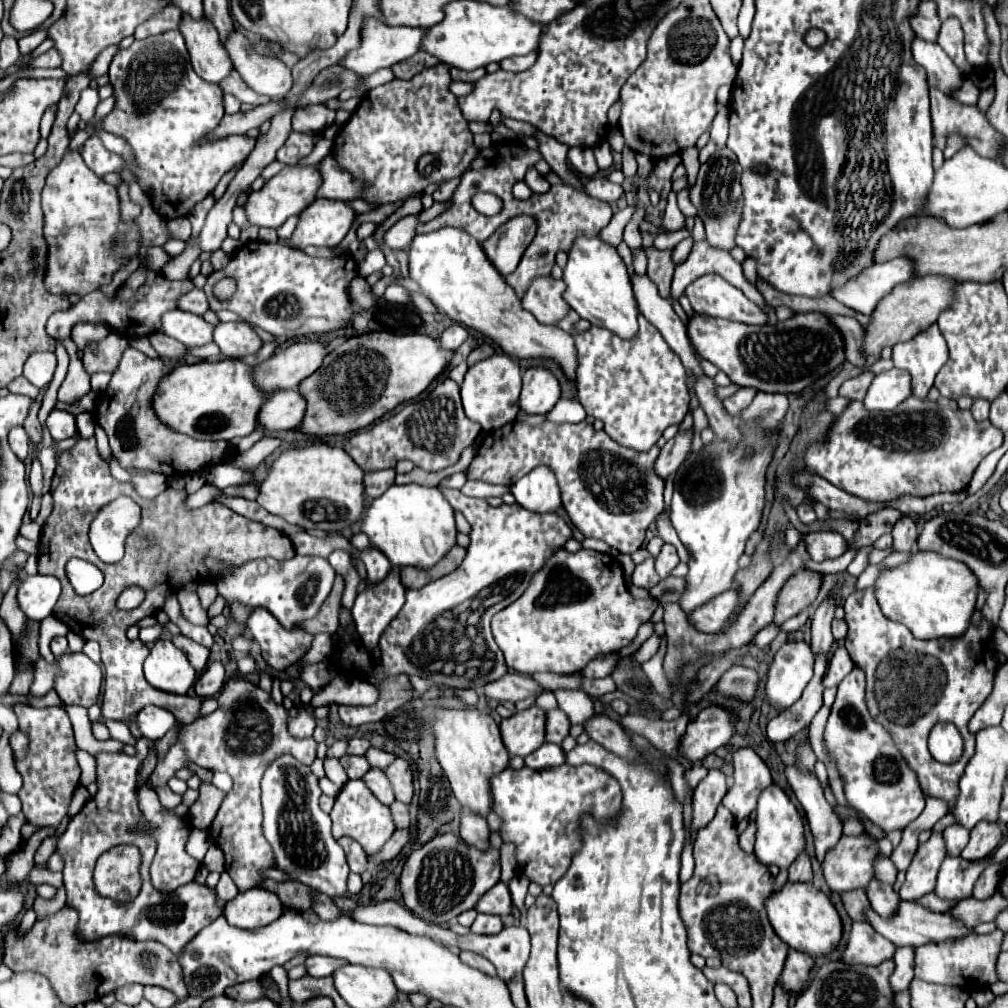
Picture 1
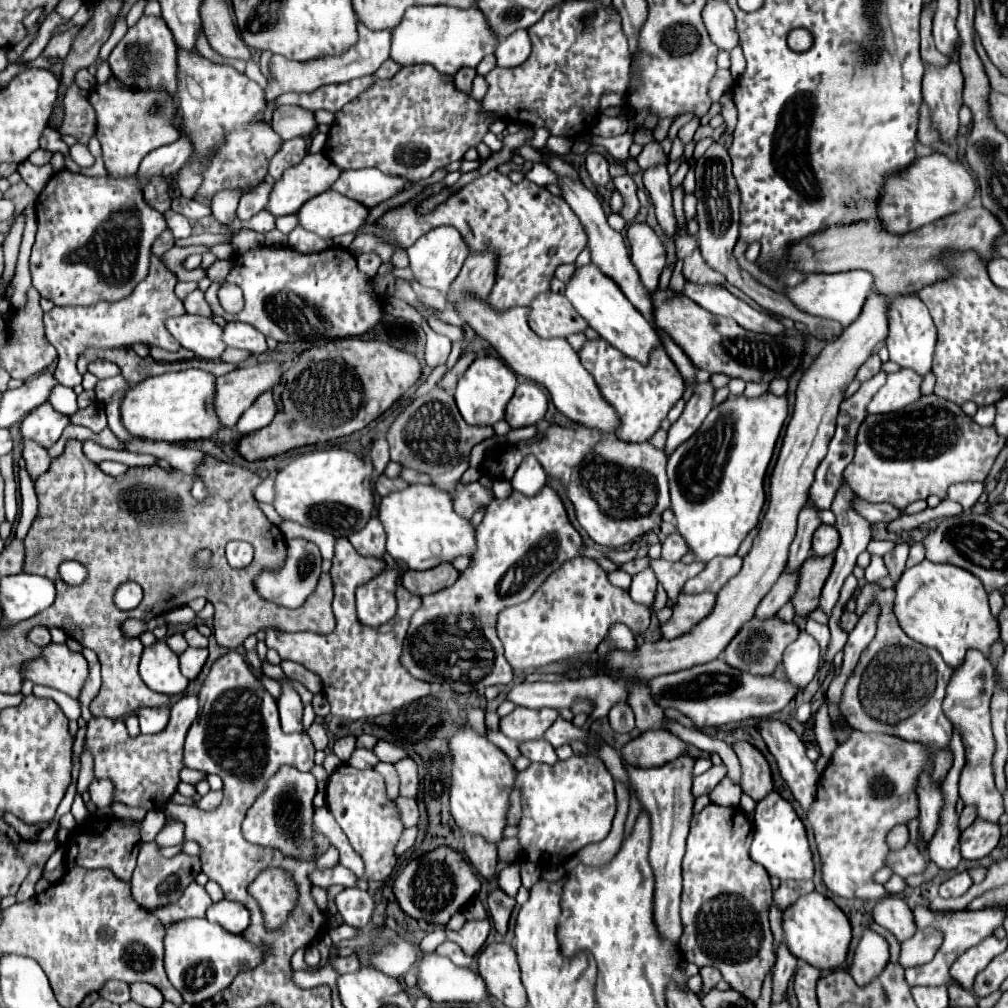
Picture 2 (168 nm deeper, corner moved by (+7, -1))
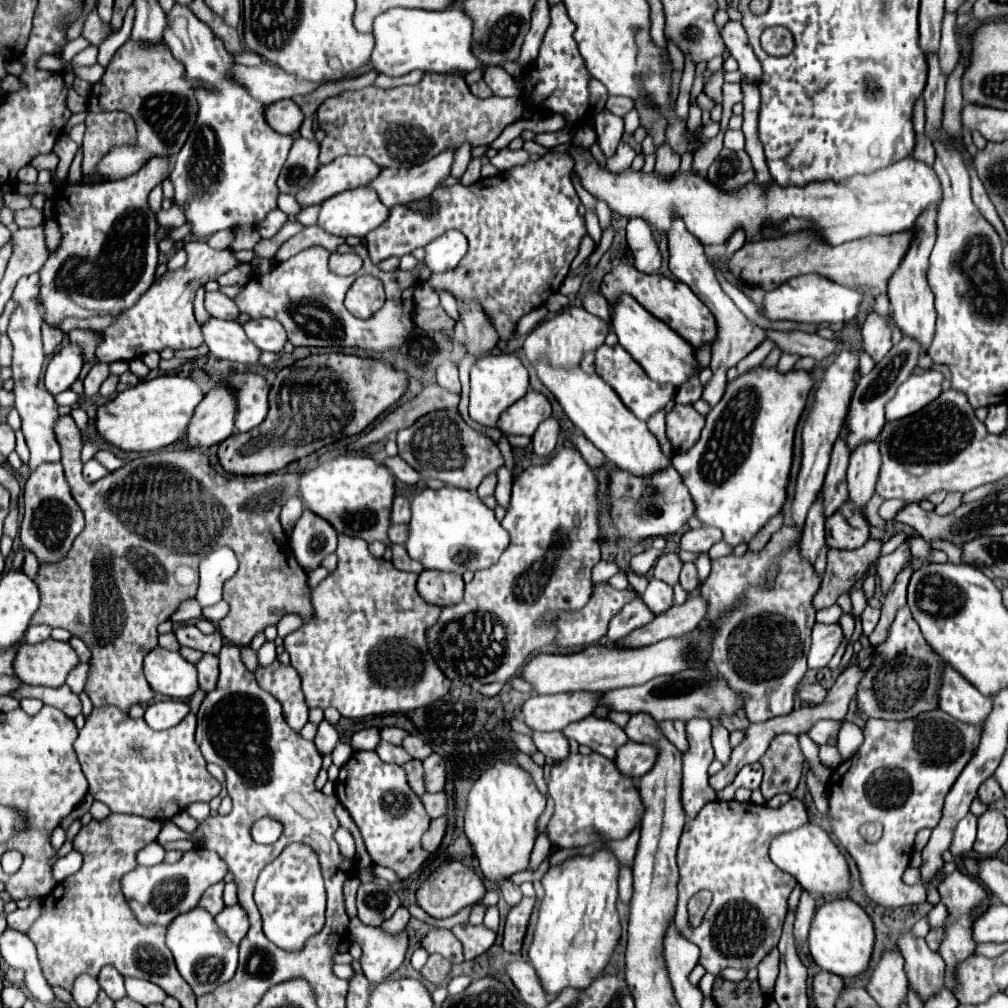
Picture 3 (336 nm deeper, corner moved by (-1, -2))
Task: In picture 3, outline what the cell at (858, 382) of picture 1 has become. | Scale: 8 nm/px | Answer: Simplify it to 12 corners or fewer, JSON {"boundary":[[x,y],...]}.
{"boundary":[[873,310],[863,324],[865,352],[879,362],[891,350],[891,314]]}

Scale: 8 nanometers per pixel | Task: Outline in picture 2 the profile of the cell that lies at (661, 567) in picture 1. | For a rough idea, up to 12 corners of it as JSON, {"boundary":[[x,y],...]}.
{"boundary":[[677,533],[663,541],[661,559],[679,561],[689,549]]}

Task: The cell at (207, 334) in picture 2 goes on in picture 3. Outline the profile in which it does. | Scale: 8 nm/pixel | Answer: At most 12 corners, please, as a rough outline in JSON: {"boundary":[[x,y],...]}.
{"boundary":[[211,318],[201,326],[217,358],[255,366],[261,350],[243,326]]}

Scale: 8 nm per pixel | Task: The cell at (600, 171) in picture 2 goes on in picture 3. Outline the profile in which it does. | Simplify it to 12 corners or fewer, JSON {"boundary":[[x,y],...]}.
{"boundary":[[603,108],[595,116],[605,156],[623,136],[623,118]]}

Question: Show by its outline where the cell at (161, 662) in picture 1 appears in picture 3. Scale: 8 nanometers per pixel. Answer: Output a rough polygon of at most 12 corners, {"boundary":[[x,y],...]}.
{"boundary":[[161,646],[145,656],[153,692],[185,700],[195,664]]}

